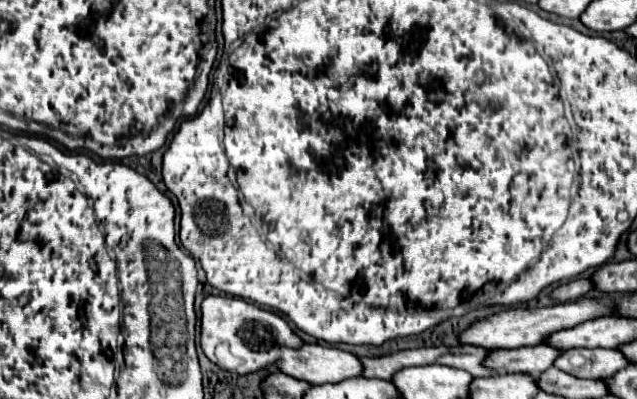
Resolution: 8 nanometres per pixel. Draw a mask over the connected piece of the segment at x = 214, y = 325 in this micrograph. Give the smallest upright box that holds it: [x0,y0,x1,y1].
[201,295,301,375]

